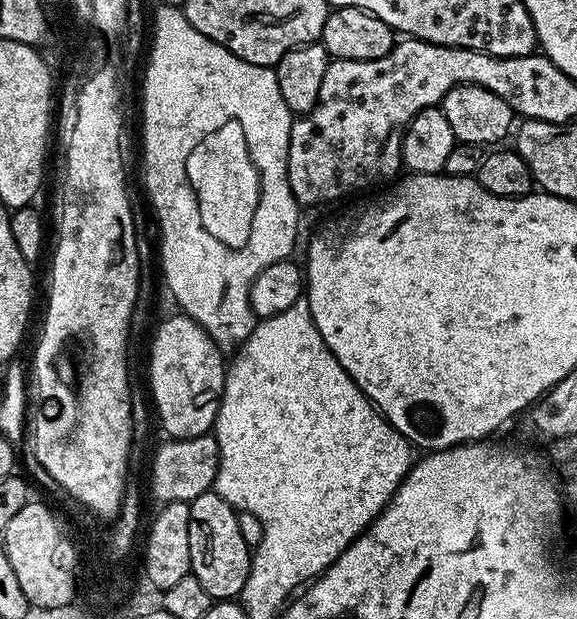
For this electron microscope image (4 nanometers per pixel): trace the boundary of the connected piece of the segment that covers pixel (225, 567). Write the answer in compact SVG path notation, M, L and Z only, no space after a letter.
M215 490L194 497L190 509L190 574L198 577L206 593L214 601L232 601L246 585L246 577L252 568L252 551L242 541L238 529L238 512Z

